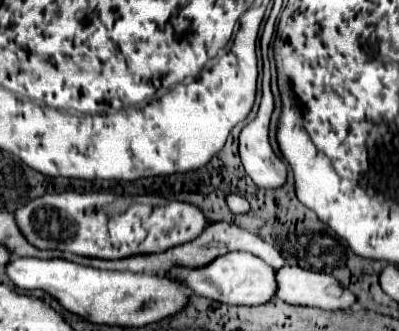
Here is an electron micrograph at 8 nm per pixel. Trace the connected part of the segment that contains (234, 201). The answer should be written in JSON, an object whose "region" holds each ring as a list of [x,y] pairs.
{"region":[[[228,195],[228,207],[232,213],[236,215],[242,215],[242,213],[248,213],[250,211],[250,203],[244,199],[244,197],[238,197],[238,195]]]}

